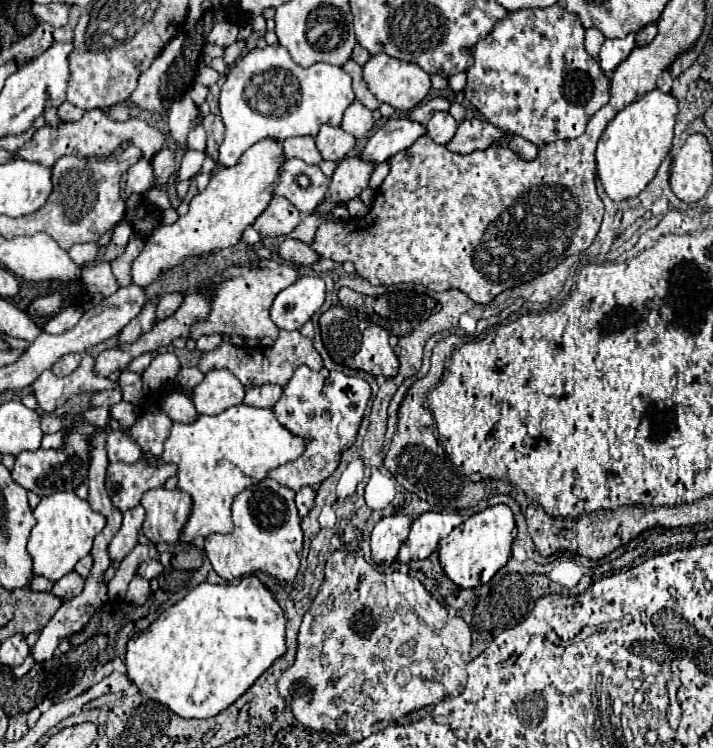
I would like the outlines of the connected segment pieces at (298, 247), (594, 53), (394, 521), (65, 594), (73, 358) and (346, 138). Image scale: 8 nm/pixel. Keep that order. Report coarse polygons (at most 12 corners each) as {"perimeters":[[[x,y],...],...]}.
{"perimeters":[[[285,239],[277,253],[295,265],[313,265],[319,255],[307,243]],[[587,29],[585,49],[599,57],[605,37],[599,29]],[[407,515],[383,517],[371,533],[379,565],[397,559],[407,539]],[[67,573],[53,585],[53,593],[63,601],[83,591],[83,577]],[[69,353],[51,367],[55,375],[73,373],[79,363],[79,353]],[[323,125],[317,149],[339,163],[355,147],[355,137],[341,127]]]}

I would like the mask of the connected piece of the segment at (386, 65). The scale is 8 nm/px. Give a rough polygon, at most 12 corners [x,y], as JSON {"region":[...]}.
{"region":[[387,53],[363,65],[379,103],[411,111],[431,91],[431,75]]}

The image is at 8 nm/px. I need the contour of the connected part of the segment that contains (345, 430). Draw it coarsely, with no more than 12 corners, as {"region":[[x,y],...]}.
{"region":[[301,365],[273,411],[307,439],[269,477],[319,485],[355,443],[371,385]]}

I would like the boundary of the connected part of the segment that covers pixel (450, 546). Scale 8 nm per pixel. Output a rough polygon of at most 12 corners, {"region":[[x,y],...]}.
{"region":[[507,505],[471,515],[439,541],[461,589],[487,583],[511,557]]}

